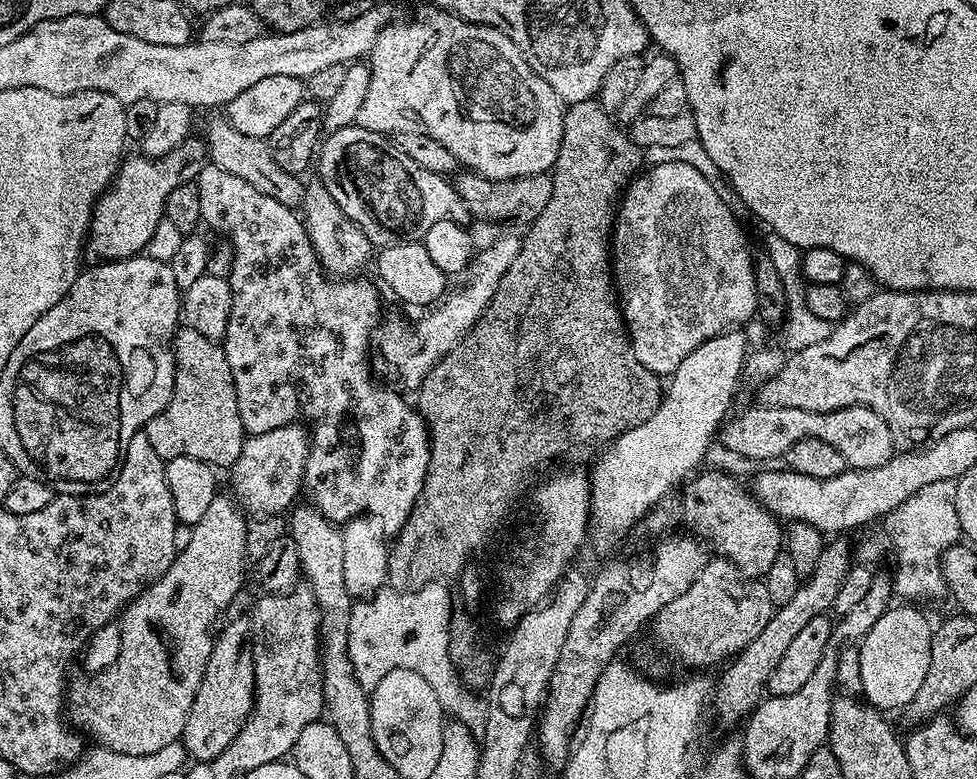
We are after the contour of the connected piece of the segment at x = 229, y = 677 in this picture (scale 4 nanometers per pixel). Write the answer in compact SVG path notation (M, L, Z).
M244 619L230 621L215 637L206 674L202 674L202 686L198 686L198 694L194 694L194 706L190 706L182 737L185 753L193 761L218 758L218 754L238 738L242 726L256 707L251 634L252 625Z

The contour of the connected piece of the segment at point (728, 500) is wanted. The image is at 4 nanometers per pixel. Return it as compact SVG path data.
M697 471L683 485L683 523L685 520L693 528L689 529L707 542L717 557L729 560L742 575L762 578L782 550L781 521L767 512L753 495L740 492L740 484L734 477L724 472L704 471Z

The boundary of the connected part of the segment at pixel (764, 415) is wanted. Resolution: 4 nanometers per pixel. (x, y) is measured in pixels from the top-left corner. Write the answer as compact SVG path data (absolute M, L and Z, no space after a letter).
M861 404L839 408L833 412L755 407L746 409L741 416L733 415L725 419L718 433L719 443L724 443L734 455L745 456L748 460L779 461L784 452L794 446L794 442L807 436L822 438L822 442L830 442L830 446L842 450L842 458L846 458L848 468L874 470L874 466L883 466L885 462L890 462L890 458L898 451L890 434L890 426L886 426L878 413Z

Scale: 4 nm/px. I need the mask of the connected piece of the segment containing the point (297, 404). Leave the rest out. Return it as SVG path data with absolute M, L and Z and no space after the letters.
M211 163L201 167L200 175L195 177L194 182L198 186L198 199L202 201L201 221L205 225L209 224L210 227L217 228L233 246L232 268L226 277L233 291L232 305L230 322L226 326L222 347L226 354L226 362L230 362L230 374L234 374L234 390L238 394L238 414L242 418L245 433L248 436L266 434L266 430L278 430L287 424L313 420L316 425L311 425L310 428L310 447L302 485L306 496L308 492L307 499L312 507L320 511L333 524L343 526L356 516L367 514L375 516L385 526L393 524L393 529L400 529L411 514L412 507L415 506L418 494L424 485L432 453L432 441L428 434L428 421L420 412L413 405L411 408L398 393L391 392L390 389L383 388L382 385L372 381L372 368L368 365L368 343L372 340L372 331L380 324L381 289L375 283L372 285L368 280L360 280L364 278L333 278L325 272L320 259L316 257L308 231L304 228L303 219L282 202L274 202L270 194L262 194L254 190L250 182L242 182L242 178L237 178L235 174L230 174Z

